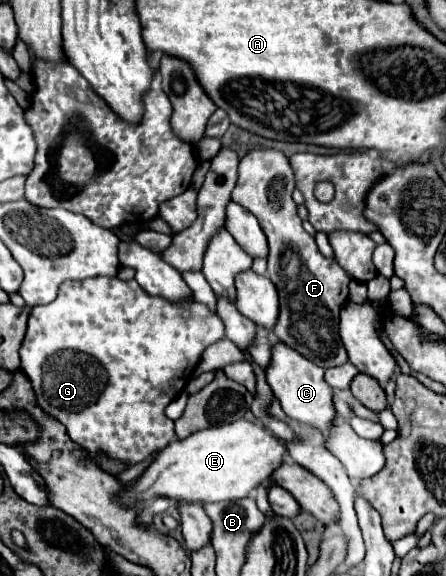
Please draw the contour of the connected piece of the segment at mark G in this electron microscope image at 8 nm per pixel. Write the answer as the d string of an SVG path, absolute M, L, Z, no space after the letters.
M92 277L92 279L84 279L84 281L64 281L60 285L60 289L58 289L58 297L52 303L42 305L42 307L32 307L30 319L28 319L28 329L26 329L26 339L24 339L22 349L20 349L20 357L22 357L22 369L28 375L32 387L36 391L38 403L52 417L60 419L60 423L66 427L68 435L78 445L88 449L92 457L98 451L104 451L106 455L112 455L112 459L128 459L128 463L134 465L134 463L146 459L150 453L158 451L160 447L166 447L170 441L176 439L176 435L174 435L174 421L170 421L164 415L164 407L168 403L172 403L172 399L176 395L180 395L180 391L184 391L184 387L186 387L186 383L190 379L190 373L194 371L194 367L200 361L202 351L208 345L212 345L212 343L216 343L220 339L224 339L224 323L220 321L220 317L212 309L208 309L208 305L198 303L194 297L188 297L182 303L172 303L172 301L168 301L164 297L148 295L136 283L136 279L122 281L118 277Z

